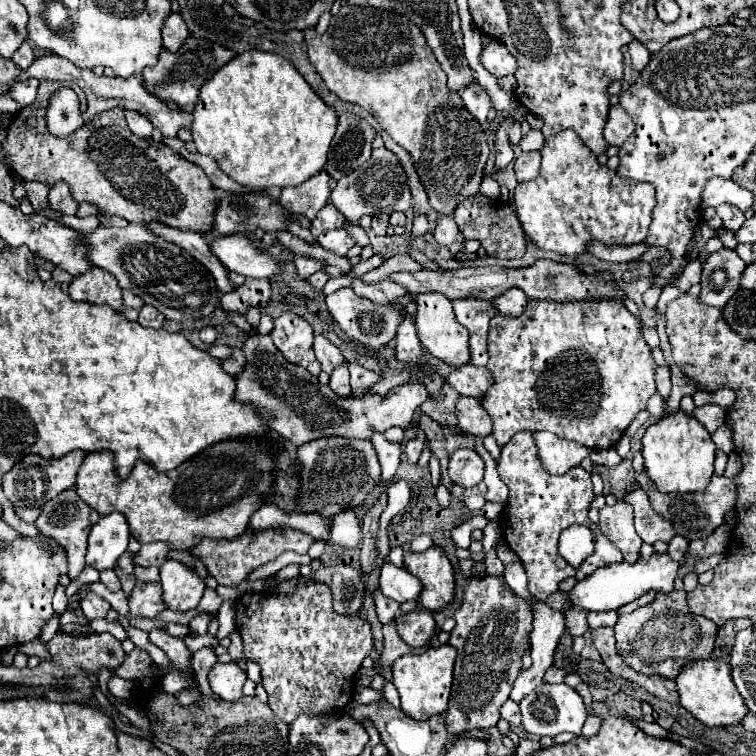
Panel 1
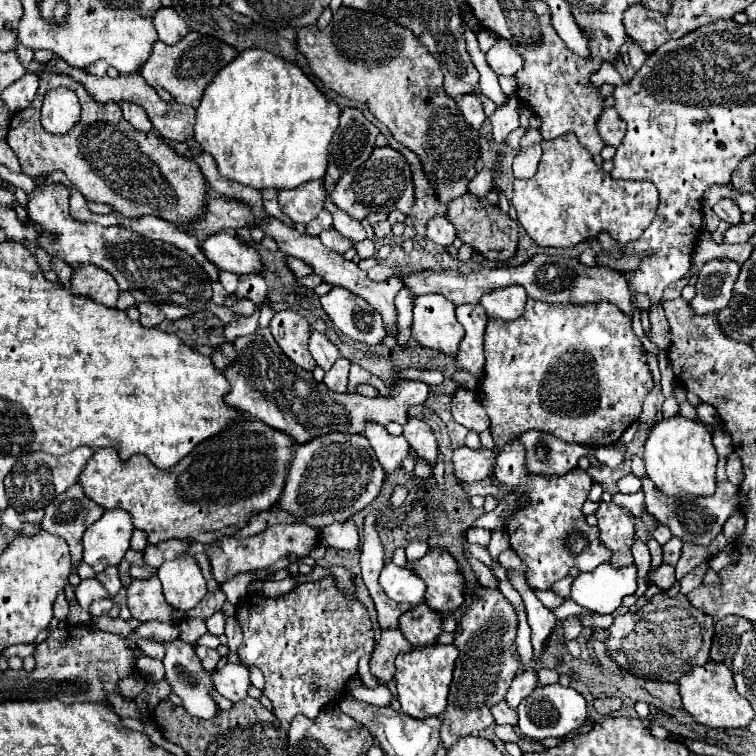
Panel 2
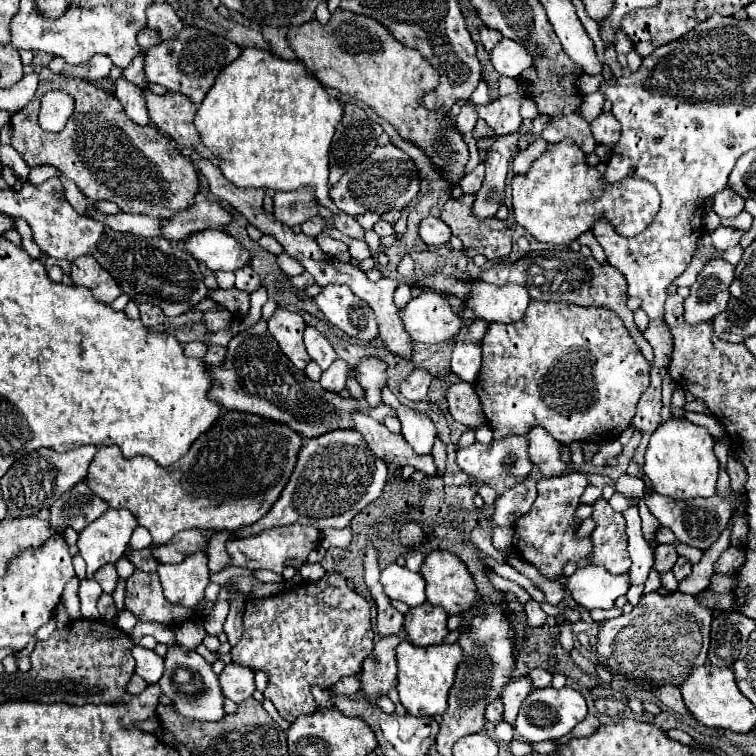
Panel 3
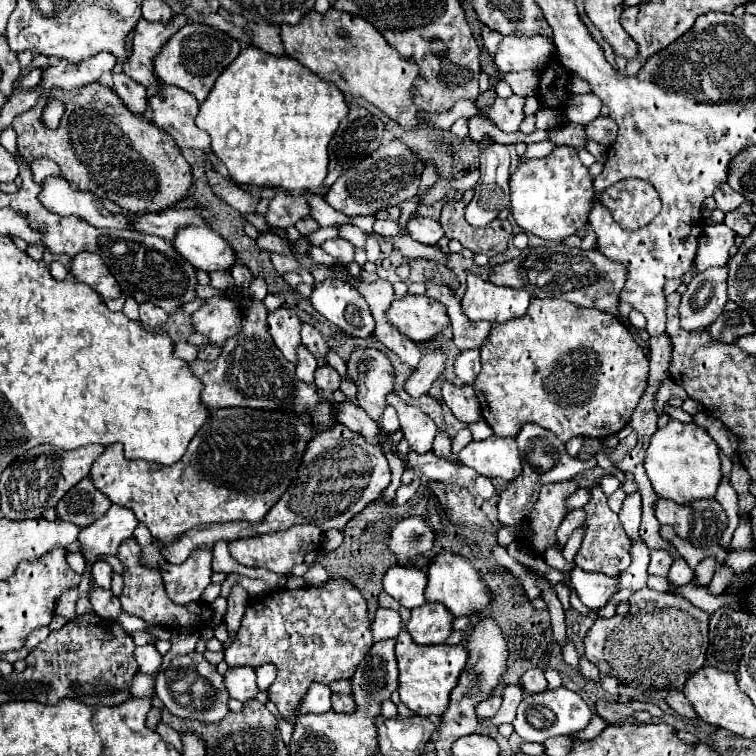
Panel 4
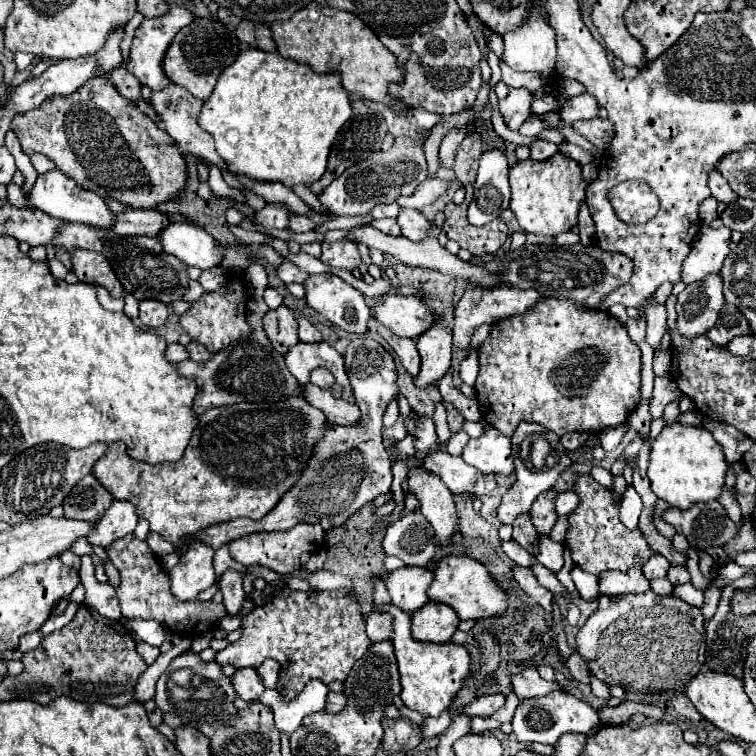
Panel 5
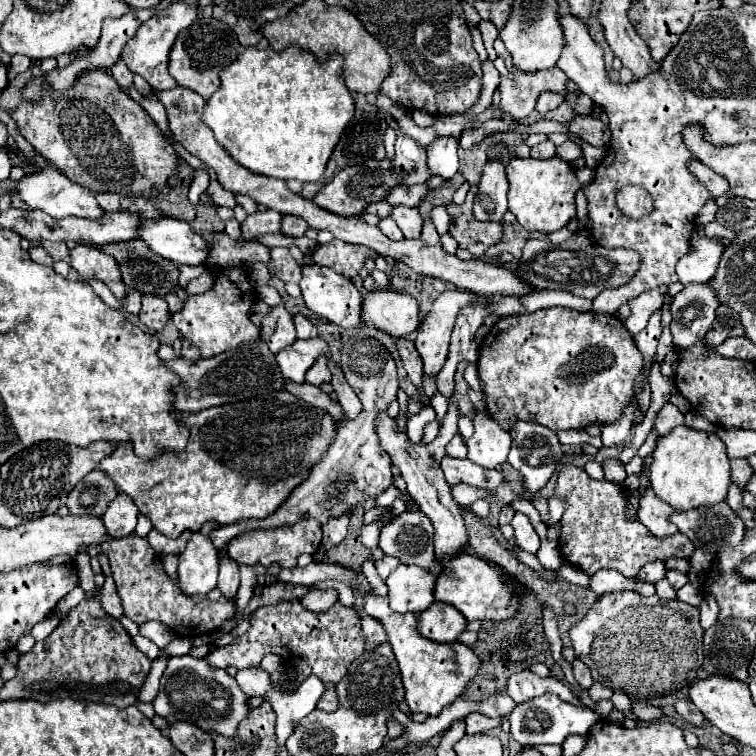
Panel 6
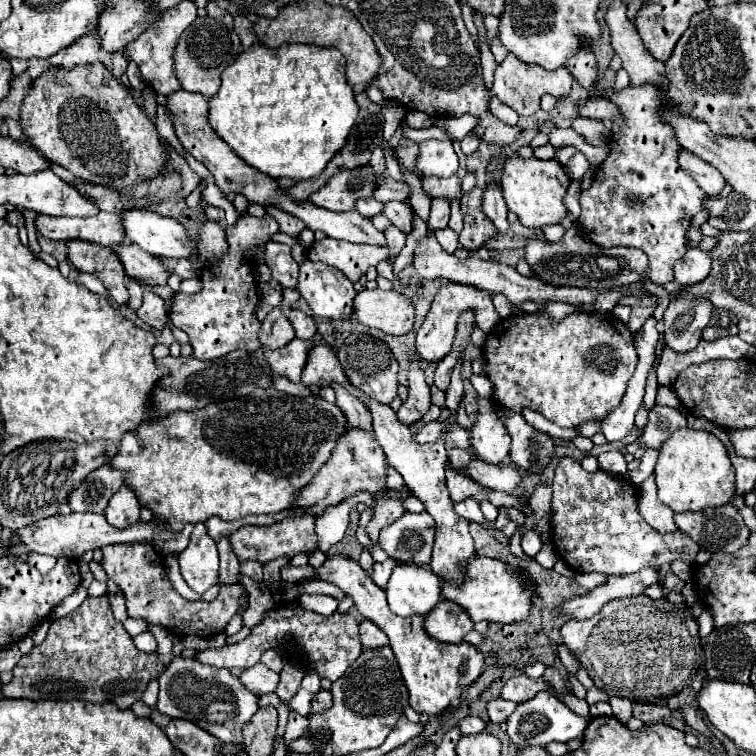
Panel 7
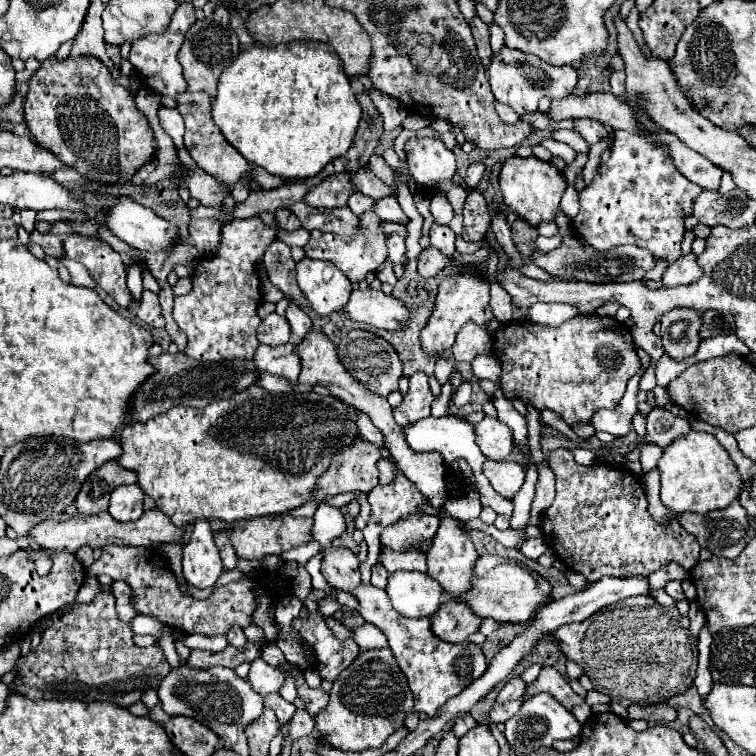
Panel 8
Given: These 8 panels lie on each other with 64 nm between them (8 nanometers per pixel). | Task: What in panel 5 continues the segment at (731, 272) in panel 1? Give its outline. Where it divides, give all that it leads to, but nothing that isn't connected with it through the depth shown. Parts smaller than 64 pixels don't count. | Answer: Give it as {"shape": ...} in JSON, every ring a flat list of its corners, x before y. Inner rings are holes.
{"shape":[[718,274,688,284,684,292,678,294,676,302,676,330,682,338,694,340,696,336,706,334,718,320,718,312,724,304,722,280]]}

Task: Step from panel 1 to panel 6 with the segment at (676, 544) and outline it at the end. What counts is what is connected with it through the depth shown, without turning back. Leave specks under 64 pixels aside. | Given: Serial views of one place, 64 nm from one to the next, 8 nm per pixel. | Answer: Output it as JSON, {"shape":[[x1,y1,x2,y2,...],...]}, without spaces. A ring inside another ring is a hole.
{"shape":[[654,562,654,564,646,564,640,572,638,572,638,576,636,576,636,580,640,580,640,582,652,582,652,584,656,584,658,580,662,580,664,578,664,574,666,574,666,568,664,568,664,562]]}

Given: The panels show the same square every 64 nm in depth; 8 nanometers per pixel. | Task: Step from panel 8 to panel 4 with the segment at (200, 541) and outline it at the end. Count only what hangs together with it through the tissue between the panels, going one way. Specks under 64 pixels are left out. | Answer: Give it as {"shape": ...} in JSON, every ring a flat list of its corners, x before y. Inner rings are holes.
{"shape":[[196,548,182,564,164,564,160,572,172,602,176,604,194,602,210,584,212,552]]}

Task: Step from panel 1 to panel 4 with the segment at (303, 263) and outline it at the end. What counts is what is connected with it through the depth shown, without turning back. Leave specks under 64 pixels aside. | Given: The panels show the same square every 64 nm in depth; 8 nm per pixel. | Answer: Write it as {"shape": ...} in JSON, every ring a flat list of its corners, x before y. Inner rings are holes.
{"shape":[[270,254,270,260,272,260,272,264,274,264,274,268,276,268,276,272,280,274,280,272,288,272,290,268,296,268,298,266,298,262,292,258,292,256,282,256,282,254]]}

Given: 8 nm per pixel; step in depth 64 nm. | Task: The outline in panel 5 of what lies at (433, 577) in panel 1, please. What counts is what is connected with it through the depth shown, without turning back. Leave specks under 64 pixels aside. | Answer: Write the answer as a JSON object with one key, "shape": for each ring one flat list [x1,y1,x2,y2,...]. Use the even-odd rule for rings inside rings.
{"shape":[[444,556,436,564,434,572,434,582,428,588,428,596,434,602,448,604,456,610,460,620,482,620,482,618,492,618,500,616,508,610,508,596,500,588,500,584,492,578,492,574,480,564,478,560,470,556]]}

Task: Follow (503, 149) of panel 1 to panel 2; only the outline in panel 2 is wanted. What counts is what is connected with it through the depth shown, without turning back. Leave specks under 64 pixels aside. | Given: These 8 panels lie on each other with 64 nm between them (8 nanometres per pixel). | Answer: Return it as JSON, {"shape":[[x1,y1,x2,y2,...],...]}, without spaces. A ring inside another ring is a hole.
{"shape":[[516,94,508,96,508,100,504,104,500,104,492,116,488,116,490,124,492,124,492,136,496,140,496,144,502,144,504,138,516,130,520,126,520,120,518,120,518,106,520,106,520,100]]}

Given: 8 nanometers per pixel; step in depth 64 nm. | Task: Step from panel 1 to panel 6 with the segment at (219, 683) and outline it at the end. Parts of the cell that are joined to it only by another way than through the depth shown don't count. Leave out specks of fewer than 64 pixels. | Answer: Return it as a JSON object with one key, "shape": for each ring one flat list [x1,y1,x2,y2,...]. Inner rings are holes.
{"shape":[[260,666,248,668,248,670,238,670,236,682,252,698,254,696,264,696,266,692,270,692,274,688,270,674,266,670,262,670]]}

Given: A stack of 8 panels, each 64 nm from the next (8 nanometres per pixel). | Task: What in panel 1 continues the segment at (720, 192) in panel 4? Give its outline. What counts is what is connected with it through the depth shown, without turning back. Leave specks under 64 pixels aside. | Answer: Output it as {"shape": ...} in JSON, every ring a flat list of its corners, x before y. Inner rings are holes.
{"shape":[[720,204,720,206,716,206,716,214,722,218,724,228,732,230,732,232,738,230,742,226,742,222,746,220,744,214,742,214,742,210,736,208,736,206,732,206,732,204]]}

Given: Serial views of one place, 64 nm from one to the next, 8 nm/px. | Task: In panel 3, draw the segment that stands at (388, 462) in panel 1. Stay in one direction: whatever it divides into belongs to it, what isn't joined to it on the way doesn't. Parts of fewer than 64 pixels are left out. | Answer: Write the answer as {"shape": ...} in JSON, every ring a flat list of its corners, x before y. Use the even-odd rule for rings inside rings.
{"shape":[[352,412,352,422,354,430,364,436,368,448,372,452,378,452,378,458,392,462,396,466,412,466,414,470,424,472,426,476,438,476,438,466,432,454,416,454,402,434,392,434,380,422,360,412]]}

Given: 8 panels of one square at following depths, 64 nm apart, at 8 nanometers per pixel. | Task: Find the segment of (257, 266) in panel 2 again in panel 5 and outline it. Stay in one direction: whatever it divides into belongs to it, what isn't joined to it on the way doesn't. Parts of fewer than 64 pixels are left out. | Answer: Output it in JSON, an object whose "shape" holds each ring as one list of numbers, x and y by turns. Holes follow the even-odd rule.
{"shape":[[170,222,156,234,156,240,162,244,162,252,200,270,218,266,222,258,214,238,190,222]]}

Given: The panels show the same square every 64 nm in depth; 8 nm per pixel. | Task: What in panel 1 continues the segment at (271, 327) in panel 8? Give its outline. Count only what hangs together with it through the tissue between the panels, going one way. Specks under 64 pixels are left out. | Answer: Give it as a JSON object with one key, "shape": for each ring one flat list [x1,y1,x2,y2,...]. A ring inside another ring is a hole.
{"shape":[[284,312,274,320,274,328,270,336,274,340,274,346,286,356,288,362,304,366,308,372,318,376,320,364,312,352,314,332,312,326,302,316]]}

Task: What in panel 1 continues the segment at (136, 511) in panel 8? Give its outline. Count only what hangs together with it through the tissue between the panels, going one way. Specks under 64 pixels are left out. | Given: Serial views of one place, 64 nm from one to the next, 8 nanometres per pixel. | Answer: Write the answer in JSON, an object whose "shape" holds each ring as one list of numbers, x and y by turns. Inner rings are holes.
{"shape":[[120,512,102,516,90,530,86,564,96,568,98,572,114,568,118,558,128,548,128,538,130,526,126,524,126,516,122,516]]}

